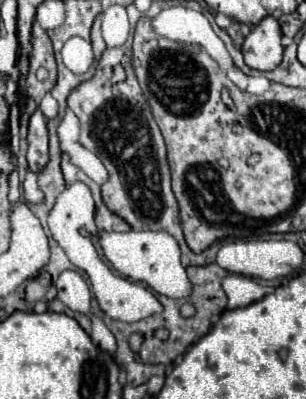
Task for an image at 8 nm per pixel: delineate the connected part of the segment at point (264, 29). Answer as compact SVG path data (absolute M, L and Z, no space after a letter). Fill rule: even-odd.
M266 16L252 28L242 44L244 62L254 70L274 70L282 62L282 32L274 16Z

